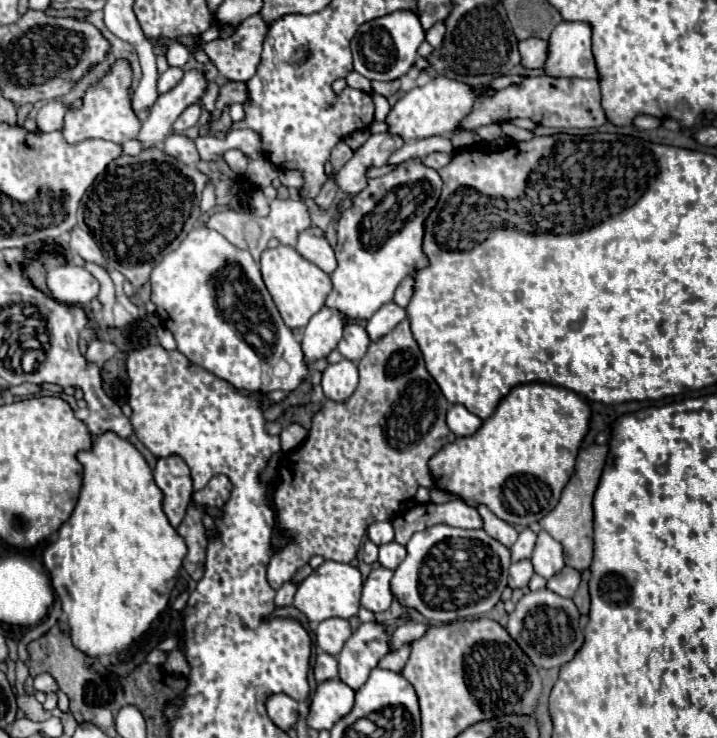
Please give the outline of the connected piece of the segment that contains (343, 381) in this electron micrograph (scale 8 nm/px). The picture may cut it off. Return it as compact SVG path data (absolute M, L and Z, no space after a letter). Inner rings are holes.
M343 359L335 365L329 365L323 371L323 381L321 381L323 393L331 401L337 401L337 403L347 401L353 395L357 383L359 383L357 367L349 359Z

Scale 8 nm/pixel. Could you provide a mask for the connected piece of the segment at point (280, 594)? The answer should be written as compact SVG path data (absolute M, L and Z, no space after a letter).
M287 581L275 595L275 607L285 607L285 605L291 605L293 603L293 595L297 591L297 585Z

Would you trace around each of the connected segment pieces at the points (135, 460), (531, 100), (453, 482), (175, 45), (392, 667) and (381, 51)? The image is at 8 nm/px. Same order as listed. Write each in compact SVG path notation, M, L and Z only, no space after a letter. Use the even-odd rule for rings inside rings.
M105 433L95 439L91 451L81 451L77 459L83 465L79 499L69 521L61 525L57 541L45 549L43 565L63 603L73 645L89 657L125 653L167 607L187 547L161 509L163 493L155 485L149 465L127 439Z
M547 75L541 77L525 77L517 85L509 85L507 89L495 91L495 95L481 95L471 109L471 115L463 117L459 123L461 129L475 131L481 125L489 123L505 123L515 117L527 117L539 125L547 127L563 127L563 129L589 129L603 125L605 113L601 109L601 91L595 79L553 79Z
M549 383L517 385L475 435L457 437L429 459L433 483L471 507L485 505L499 519L527 527L541 521L559 501L587 427L589 407L577 393Z
M157 39L157 43L167 47L167 61L169 61L169 65L183 67L189 61L189 57L191 57L189 49L183 43L175 41L175 39Z
M405 643L399 651L393 651L391 655L385 655L379 661L379 667L381 669L389 669L389 671L401 671L405 667L407 659L409 659L409 645Z
M393 11L379 19L363 23L351 39L353 69L371 81L393 81L403 77L417 59L417 47L423 43L425 33L419 17L413 11Z

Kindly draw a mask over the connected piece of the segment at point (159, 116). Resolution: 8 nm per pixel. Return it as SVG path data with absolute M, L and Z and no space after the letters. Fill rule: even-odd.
M189 71L171 91L159 95L137 135L141 147L149 149L163 143L165 137L171 135L171 125L185 111L185 107L197 103L203 97L205 85L207 79L203 77L203 73Z

